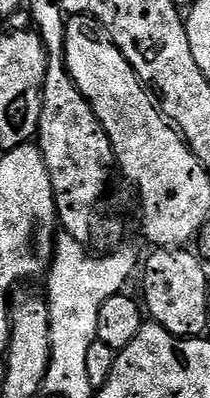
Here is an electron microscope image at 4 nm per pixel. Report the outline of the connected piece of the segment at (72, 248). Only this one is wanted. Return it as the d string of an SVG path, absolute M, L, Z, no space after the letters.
M65 233L56 238L55 259L45 276L45 298L51 314L51 360L48 376L82 377L85 373L85 357L89 354L89 345L96 341L97 313L101 313L101 305L105 305L109 297L120 294L126 288L123 286L126 285L127 278L134 271L136 274L137 264L140 262L139 255L133 248L122 247L96 257L89 253L88 248L73 241L73 237Z

